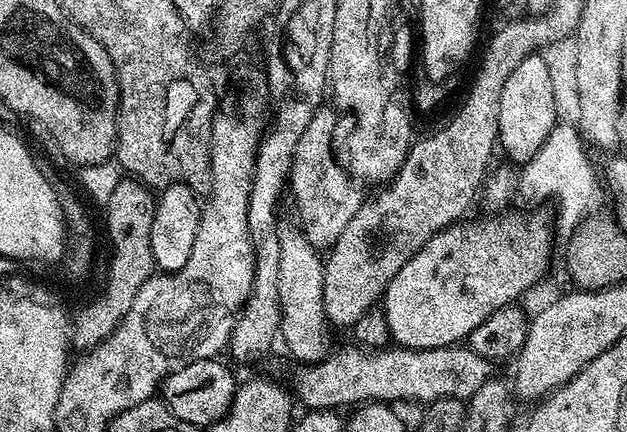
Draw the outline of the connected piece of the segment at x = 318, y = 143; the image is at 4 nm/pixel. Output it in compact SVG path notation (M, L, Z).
M314 111L314 119L310 119L310 127L302 131L302 139L298 139L298 147L292 156L292 171L288 174L292 201L296 204L296 217L300 232L310 239L317 251L331 248L338 237L346 229L358 207L364 200L355 180L342 175L342 171L334 165L328 147L328 135L332 129L332 115L328 111Z

